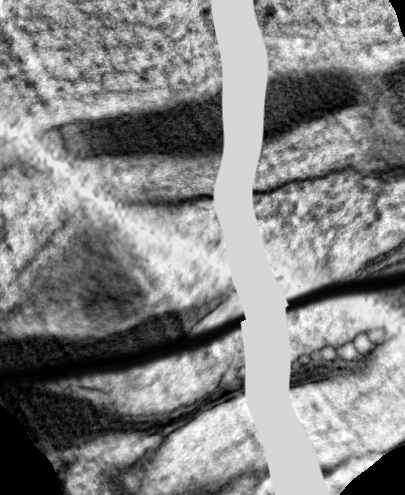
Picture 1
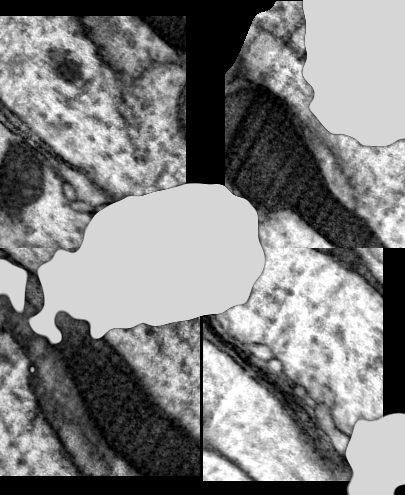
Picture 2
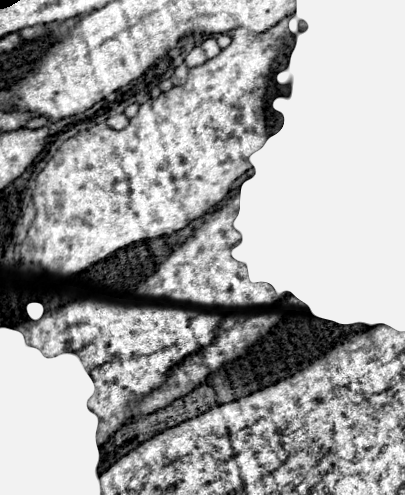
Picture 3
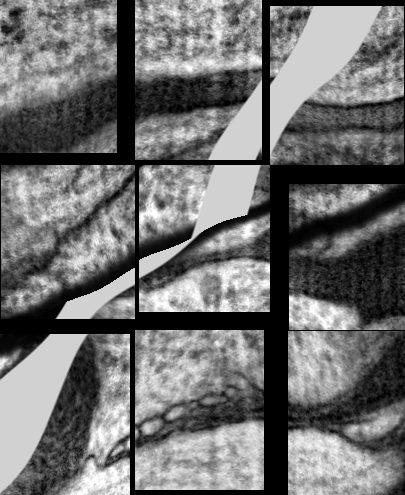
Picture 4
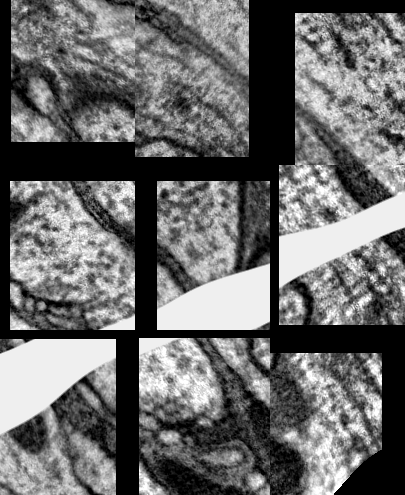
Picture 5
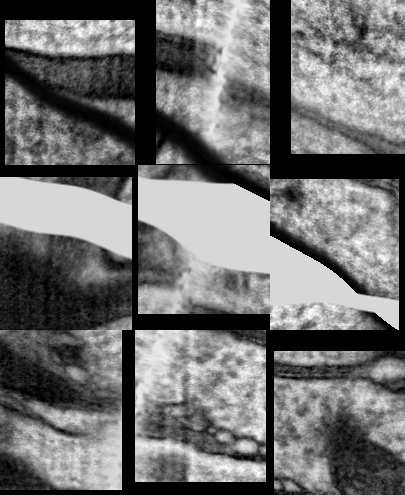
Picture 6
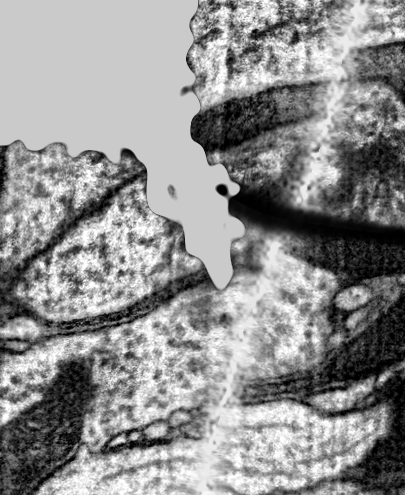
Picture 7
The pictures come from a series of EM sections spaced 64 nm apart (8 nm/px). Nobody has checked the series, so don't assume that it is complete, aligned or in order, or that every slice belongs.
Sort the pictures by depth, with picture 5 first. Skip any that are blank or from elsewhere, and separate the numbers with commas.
5, 6, 7, 4, 1, 3, 2

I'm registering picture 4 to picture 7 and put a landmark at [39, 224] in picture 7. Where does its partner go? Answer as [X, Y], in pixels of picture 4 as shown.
[30, 248]

